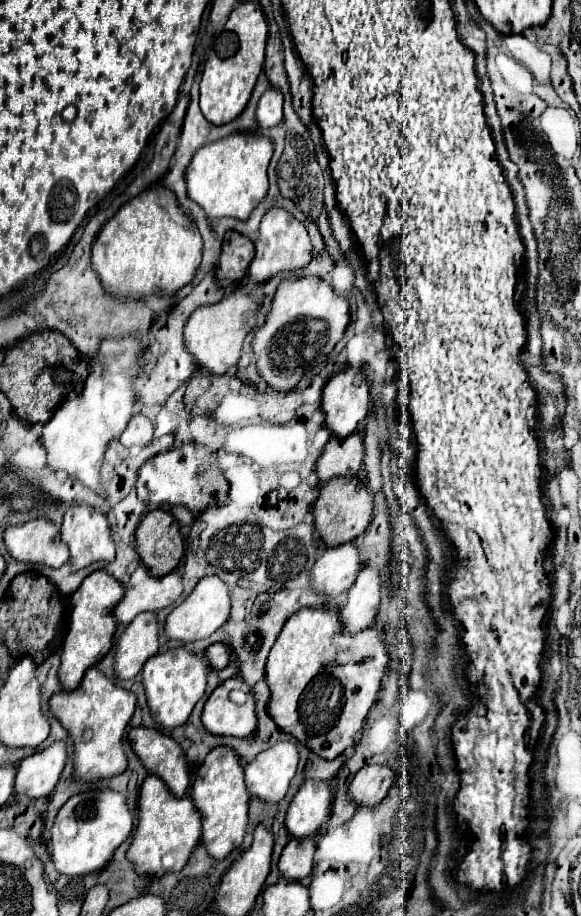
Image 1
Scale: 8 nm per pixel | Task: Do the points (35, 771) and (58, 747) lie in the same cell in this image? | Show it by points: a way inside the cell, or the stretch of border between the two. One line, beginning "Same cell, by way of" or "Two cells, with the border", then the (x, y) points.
Same cell, by way of (46, 760)

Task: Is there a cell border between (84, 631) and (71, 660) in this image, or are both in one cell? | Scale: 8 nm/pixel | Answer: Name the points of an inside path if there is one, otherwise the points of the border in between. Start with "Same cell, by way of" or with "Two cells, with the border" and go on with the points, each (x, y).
Same cell, by way of (81, 647)

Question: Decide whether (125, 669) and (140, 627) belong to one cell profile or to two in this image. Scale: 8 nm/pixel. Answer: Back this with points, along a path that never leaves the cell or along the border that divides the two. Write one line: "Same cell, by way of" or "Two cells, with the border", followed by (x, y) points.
Same cell, by way of (138, 650)

